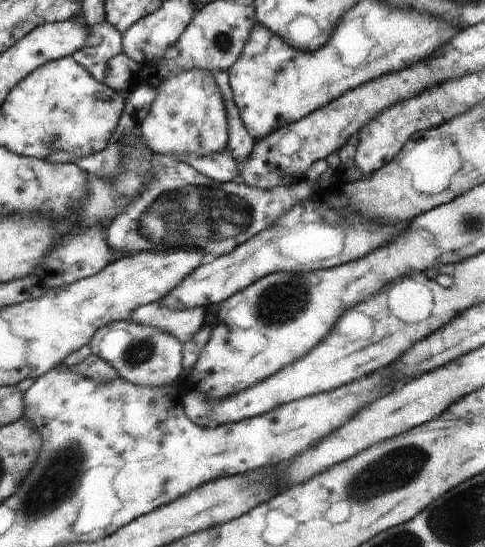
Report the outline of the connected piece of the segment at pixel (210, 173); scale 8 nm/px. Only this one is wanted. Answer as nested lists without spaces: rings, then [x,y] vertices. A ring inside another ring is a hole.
[[[230,150],[198,158],[187,156],[183,162],[194,167],[197,172],[219,183],[238,180],[238,167],[233,156],[230,155]]]

